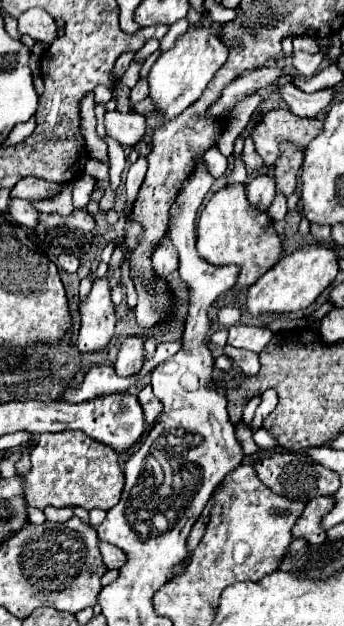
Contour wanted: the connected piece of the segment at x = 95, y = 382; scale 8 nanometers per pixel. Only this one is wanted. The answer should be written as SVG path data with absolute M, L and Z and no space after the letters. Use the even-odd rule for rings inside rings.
M94 366L88 370L82 386L76 390L67 392L62 396L61 400L70 403L80 403L96 398L100 394L114 394L114 392L126 392L128 388L136 386L138 382L136 375L122 378L114 372L114 368L110 366Z

